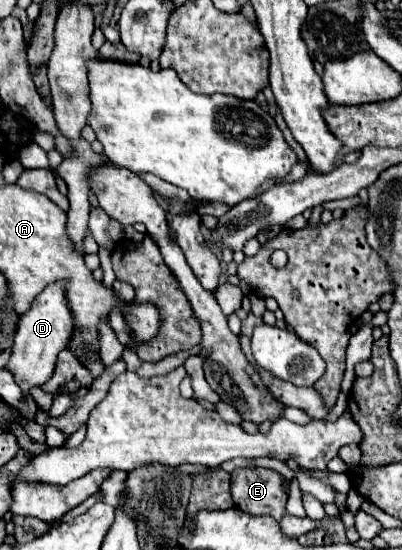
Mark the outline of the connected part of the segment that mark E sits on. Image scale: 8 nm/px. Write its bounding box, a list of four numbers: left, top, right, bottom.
[232,469,291,521]

